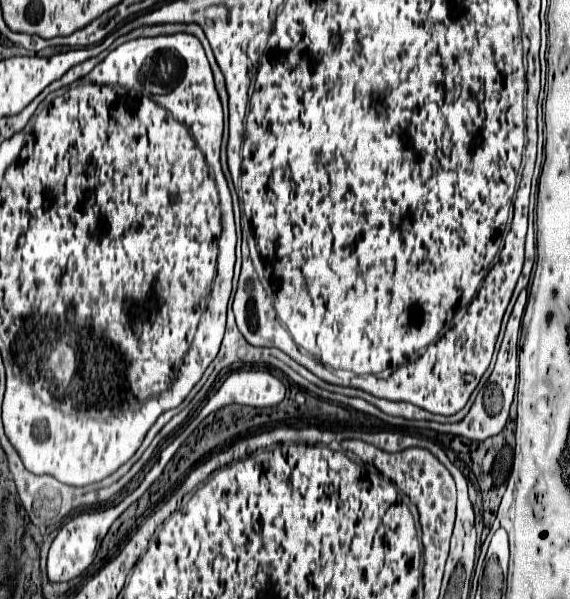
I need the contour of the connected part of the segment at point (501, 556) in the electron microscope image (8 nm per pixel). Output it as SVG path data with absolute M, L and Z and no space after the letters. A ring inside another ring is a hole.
M503 528L498 529L494 533L487 551L486 559L488 560L493 556L497 557L502 571L506 576L509 564L509 540L508 534Z

